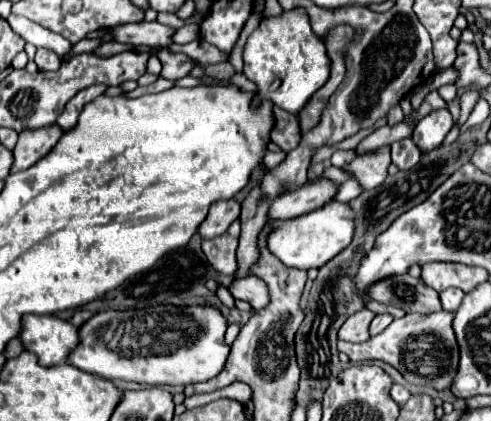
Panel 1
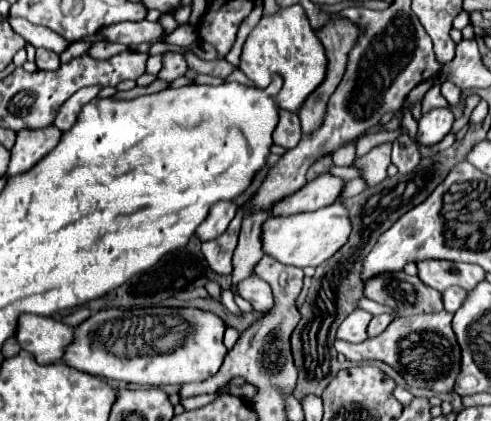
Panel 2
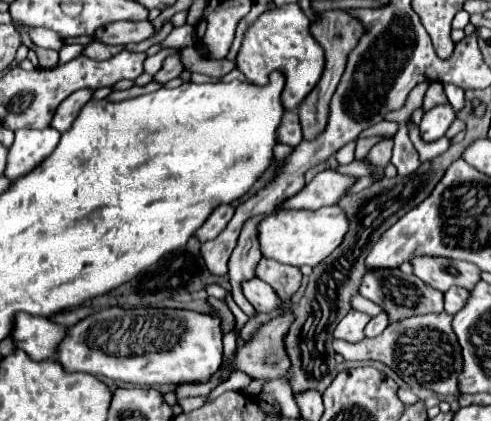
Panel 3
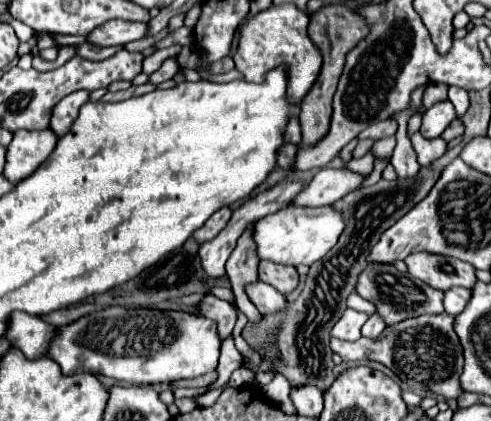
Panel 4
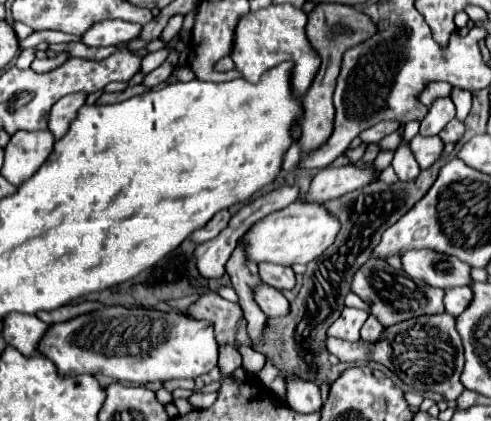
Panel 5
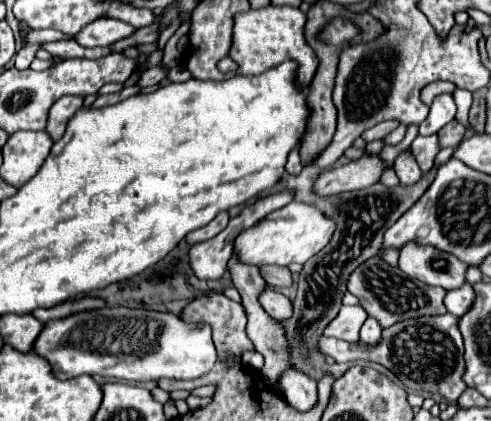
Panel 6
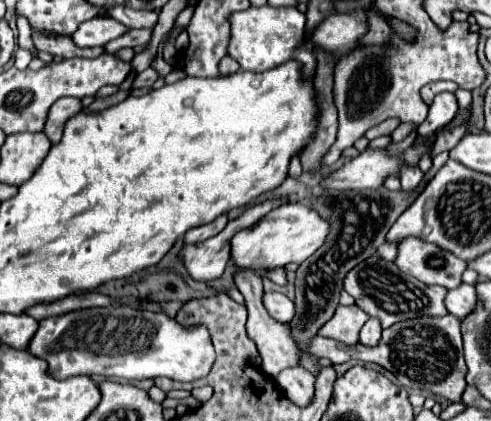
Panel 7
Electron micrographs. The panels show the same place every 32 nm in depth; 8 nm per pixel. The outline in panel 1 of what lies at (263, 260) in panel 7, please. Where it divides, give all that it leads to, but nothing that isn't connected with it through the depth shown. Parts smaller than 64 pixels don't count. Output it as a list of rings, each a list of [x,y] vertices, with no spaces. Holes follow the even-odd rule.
[[[342,202],[326,204],[316,212],[308,212],[302,216],[294,216],[290,220],[268,220],[270,234],[266,238],[266,248],[286,266],[292,268],[318,268],[326,264],[340,248],[346,248],[352,240],[352,210]]]

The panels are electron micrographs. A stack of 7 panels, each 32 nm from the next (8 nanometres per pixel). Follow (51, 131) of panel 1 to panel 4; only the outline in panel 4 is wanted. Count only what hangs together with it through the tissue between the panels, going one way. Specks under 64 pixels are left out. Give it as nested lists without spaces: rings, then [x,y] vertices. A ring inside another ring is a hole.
[[[18,130],[6,148],[4,178],[12,184],[22,182],[26,176],[34,174],[36,168],[52,154],[56,146],[56,134],[46,130]]]

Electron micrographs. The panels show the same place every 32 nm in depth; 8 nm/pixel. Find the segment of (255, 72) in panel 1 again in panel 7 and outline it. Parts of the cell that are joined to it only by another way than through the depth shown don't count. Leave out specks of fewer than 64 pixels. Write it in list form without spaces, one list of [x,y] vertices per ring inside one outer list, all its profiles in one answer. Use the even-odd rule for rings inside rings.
[[[250,6],[248,10],[232,12],[230,18],[230,42],[228,42],[228,54],[238,60],[240,70],[252,70],[262,72],[280,66],[282,62],[294,58],[302,62],[304,74],[312,76],[316,68],[316,58],[310,50],[296,50],[304,44],[304,28],[306,28],[306,16],[294,8],[294,6]]]

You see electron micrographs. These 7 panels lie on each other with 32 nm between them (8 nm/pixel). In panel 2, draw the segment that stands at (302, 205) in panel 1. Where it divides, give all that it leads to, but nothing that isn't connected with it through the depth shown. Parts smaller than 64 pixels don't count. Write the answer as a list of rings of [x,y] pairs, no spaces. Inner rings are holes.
[[[324,172],[316,176],[312,182],[308,182],[304,188],[300,188],[300,192],[280,200],[280,204],[274,204],[272,214],[288,216],[292,212],[310,212],[310,210],[330,206],[340,198],[344,186],[346,182],[342,178]]]

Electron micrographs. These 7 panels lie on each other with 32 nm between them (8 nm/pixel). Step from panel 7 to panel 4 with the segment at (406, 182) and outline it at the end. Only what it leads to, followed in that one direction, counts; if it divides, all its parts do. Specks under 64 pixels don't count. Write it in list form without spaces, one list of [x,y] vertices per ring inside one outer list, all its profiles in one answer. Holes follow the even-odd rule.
[[[426,85],[421,86],[414,90],[411,96],[412,102],[410,102],[410,108],[404,110],[392,116],[393,119],[398,122],[398,132],[396,132],[396,138],[398,138],[398,144],[392,152],[392,158],[390,158],[390,164],[394,166],[398,178],[414,178],[420,170],[420,164],[416,162],[416,154],[412,150],[412,144],[410,144],[410,138],[407,135],[407,125],[410,117],[414,111],[422,105],[422,96]]]

